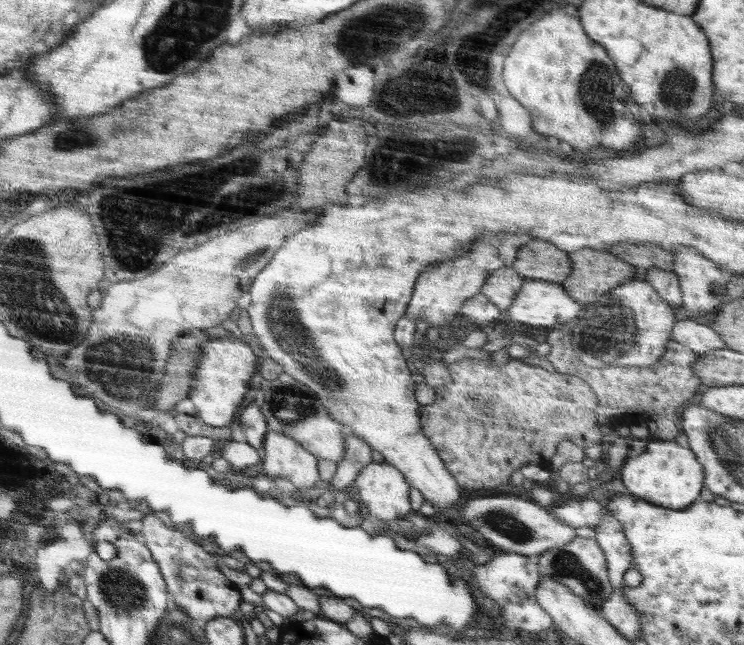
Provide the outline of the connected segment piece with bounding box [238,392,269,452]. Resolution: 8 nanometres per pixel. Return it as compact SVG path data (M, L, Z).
M258 392L256 400L240 411L240 424L238 425L246 435L246 442L260 452L263 452L264 438L266 438L266 434L269 432L264 416L262 416L259 408L259 405L263 404L263 398L263 393Z

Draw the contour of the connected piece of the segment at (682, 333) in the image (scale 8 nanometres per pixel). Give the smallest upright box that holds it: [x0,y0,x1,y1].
[670,318,726,355]

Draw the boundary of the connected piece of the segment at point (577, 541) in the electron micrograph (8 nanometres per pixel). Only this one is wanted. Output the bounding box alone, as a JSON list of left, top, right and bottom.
[537,538,613,611]

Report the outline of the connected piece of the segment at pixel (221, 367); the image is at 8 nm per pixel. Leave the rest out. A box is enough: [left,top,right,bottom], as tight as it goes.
[189,336,259,426]

